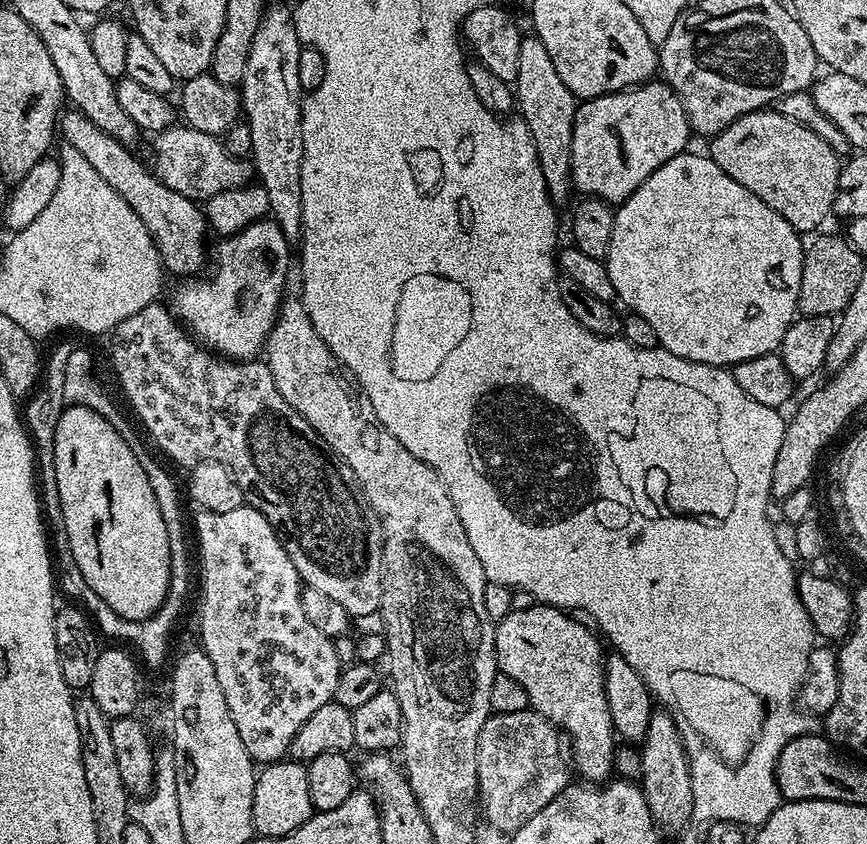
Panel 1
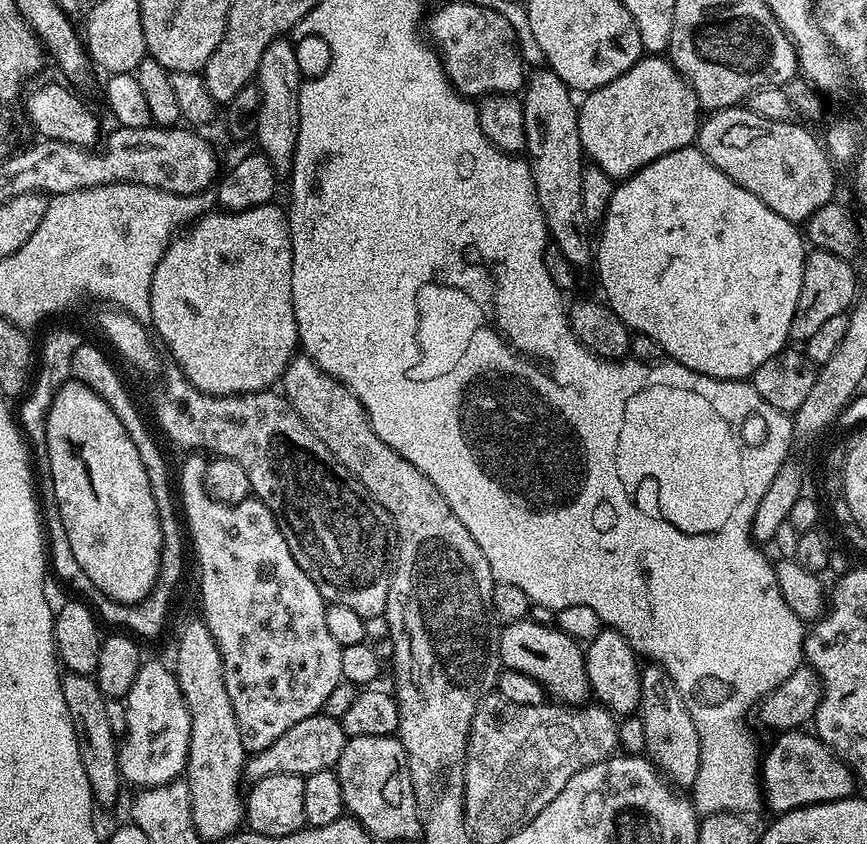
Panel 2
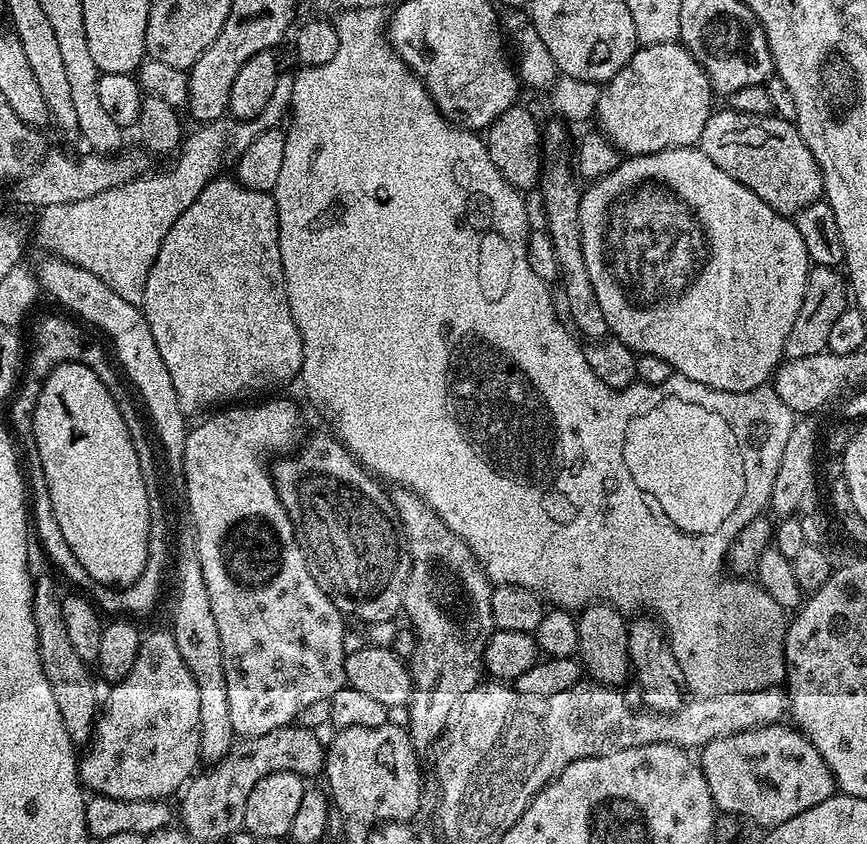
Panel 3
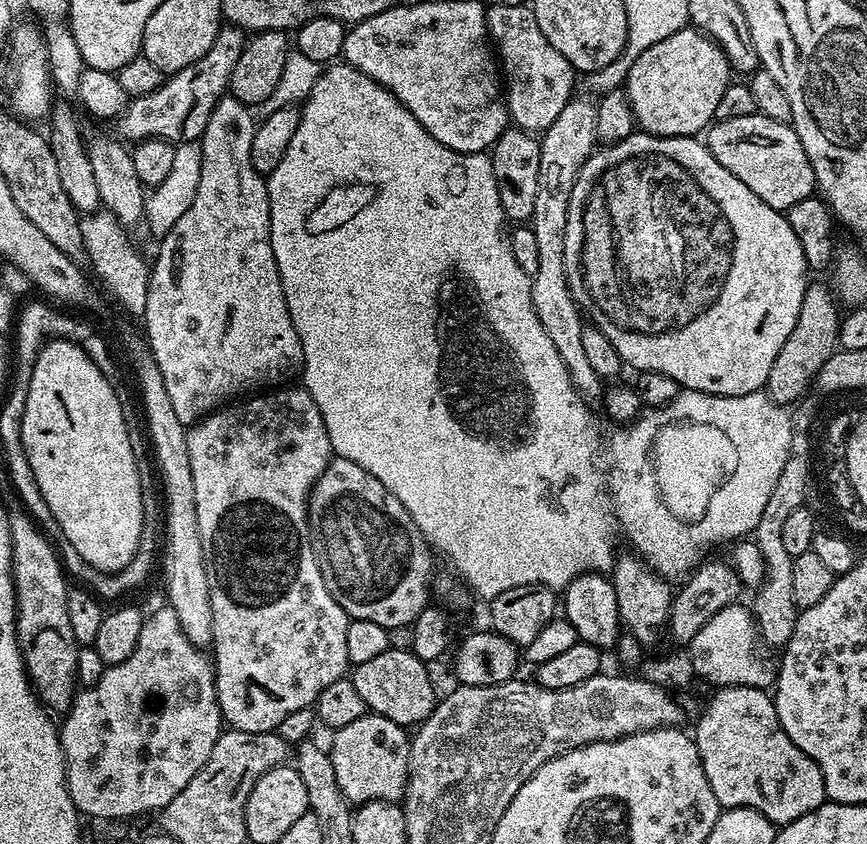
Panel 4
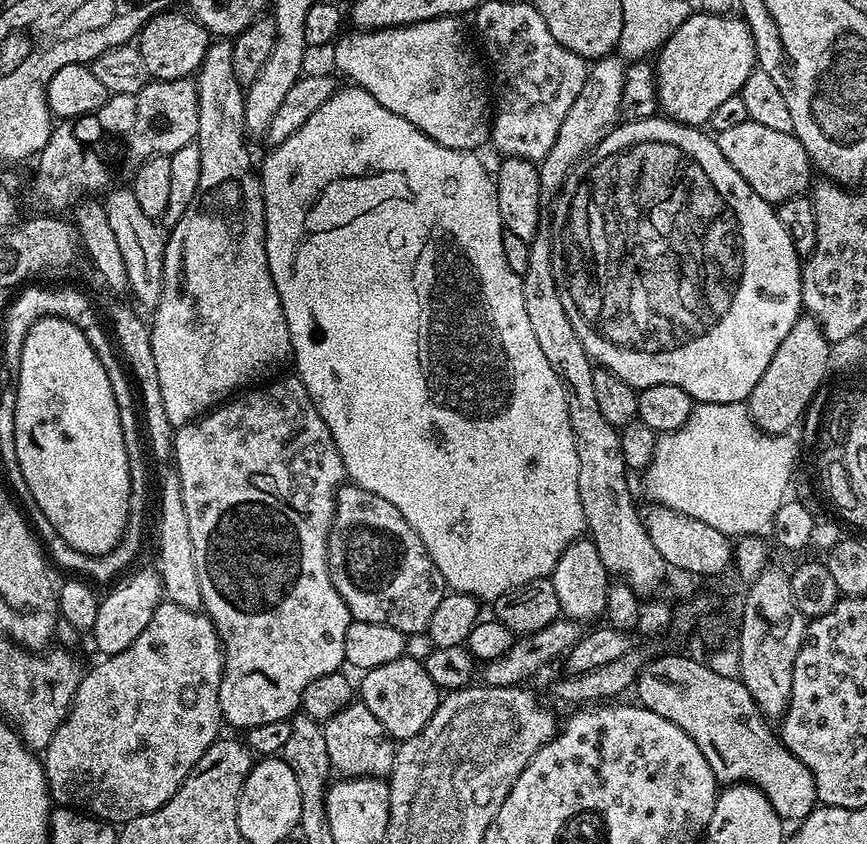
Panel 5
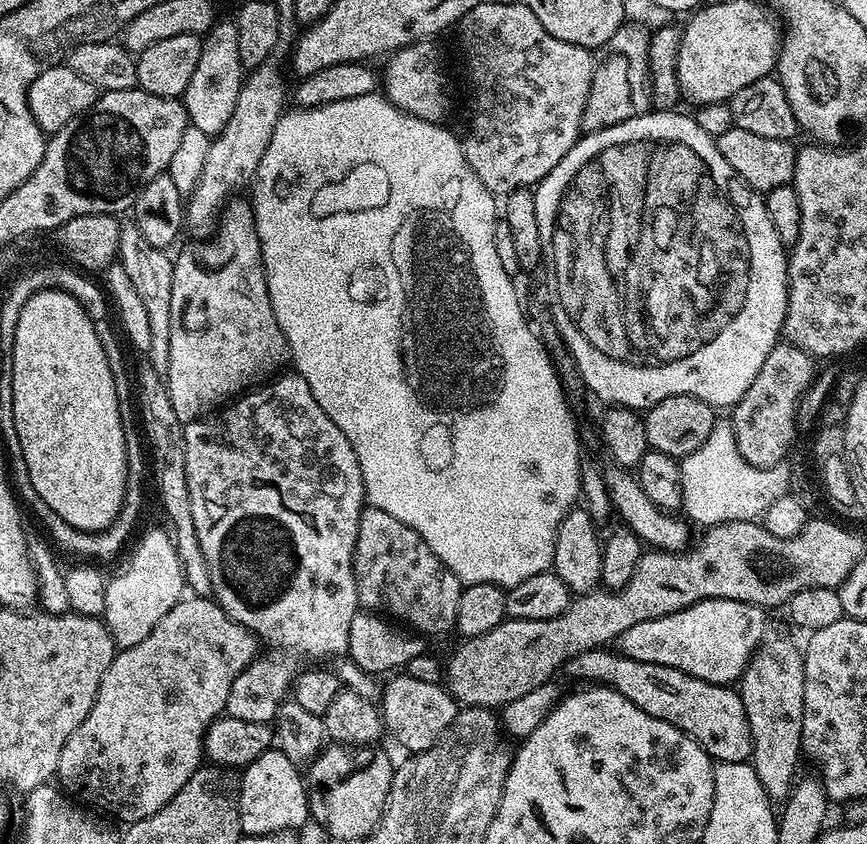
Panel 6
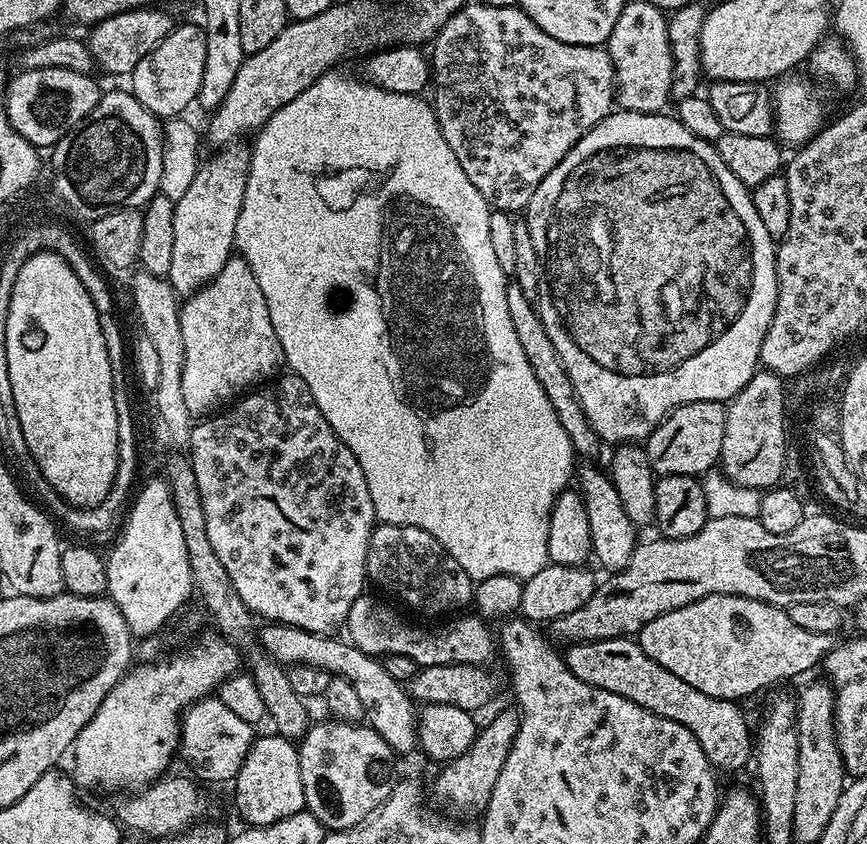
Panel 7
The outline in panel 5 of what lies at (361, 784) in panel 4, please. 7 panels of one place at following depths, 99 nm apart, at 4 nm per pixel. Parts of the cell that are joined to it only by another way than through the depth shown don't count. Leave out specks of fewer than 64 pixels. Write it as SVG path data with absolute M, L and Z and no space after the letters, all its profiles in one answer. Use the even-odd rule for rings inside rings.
M353 702L343 708L334 718L324 724L326 734L326 751L330 753L333 769L341 777L375 777L384 778L391 773L396 757L397 745L388 731L370 714L365 704Z

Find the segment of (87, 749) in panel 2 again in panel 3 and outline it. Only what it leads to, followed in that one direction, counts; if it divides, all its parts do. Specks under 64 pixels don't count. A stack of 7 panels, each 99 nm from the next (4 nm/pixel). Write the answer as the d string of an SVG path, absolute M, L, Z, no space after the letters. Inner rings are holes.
M40 579L35 581L32 613L34 614L42 670L46 674L46 682L50 682L50 690L54 690L54 702L58 702L58 710L62 713L62 722L70 734L72 743L84 746L91 741L98 719L96 680L93 669L82 658L78 658L74 646L70 643L70 638L66 635L66 622L60 601L61 597L56 596L50 581Z

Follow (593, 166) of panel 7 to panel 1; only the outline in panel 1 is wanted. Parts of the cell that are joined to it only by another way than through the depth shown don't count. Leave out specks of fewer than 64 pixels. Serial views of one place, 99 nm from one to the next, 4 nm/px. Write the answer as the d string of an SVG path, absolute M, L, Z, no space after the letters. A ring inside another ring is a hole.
M685 150L679 156L670 158L630 198L626 198L623 204L615 209L614 230L610 234L610 250L608 251L607 265L610 274L610 282L616 291L616 300L625 304L628 312L638 314L650 322L656 335L656 343L665 348L670 354L674 354L683 360L689 360L695 364L715 364L717 366L735 366L746 362L750 358L758 358L762 354L776 352L780 347L782 338L786 334L792 321L797 319L798 290L802 286L802 262L804 261L805 245L800 244L801 233L782 218L762 198L758 198L746 186L738 186L730 174L726 174L715 164L711 155L695 156L692 150Z

